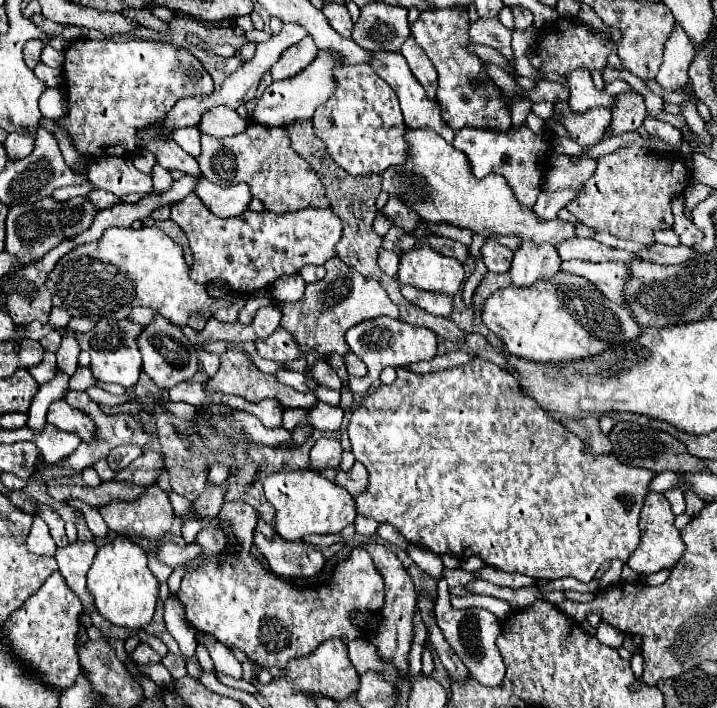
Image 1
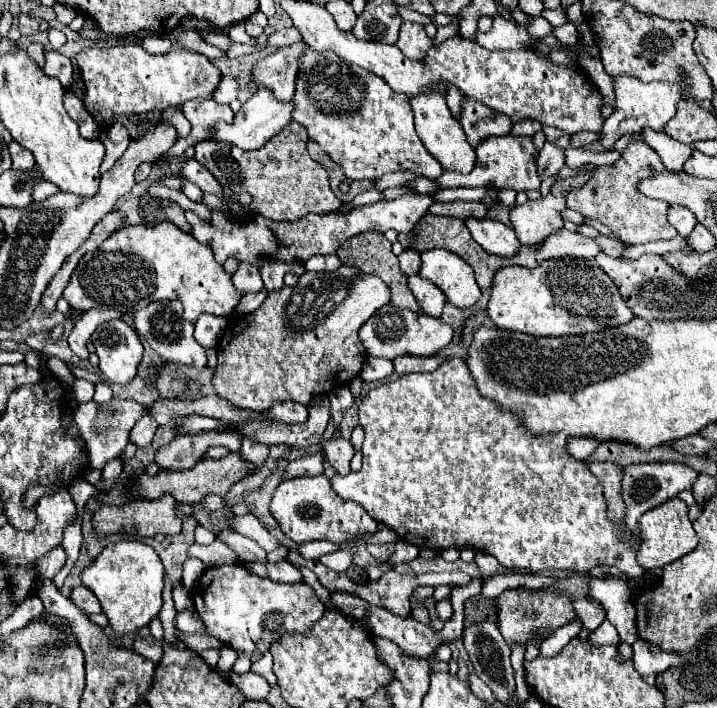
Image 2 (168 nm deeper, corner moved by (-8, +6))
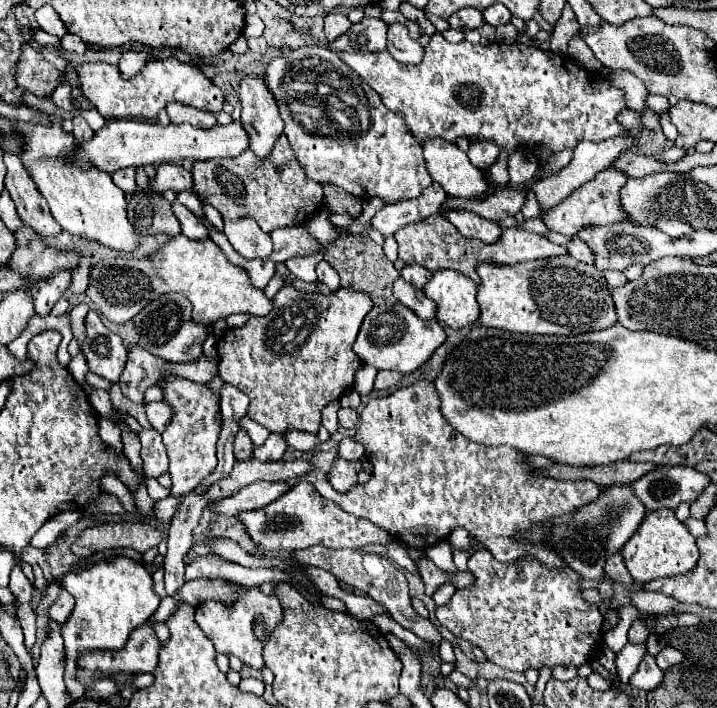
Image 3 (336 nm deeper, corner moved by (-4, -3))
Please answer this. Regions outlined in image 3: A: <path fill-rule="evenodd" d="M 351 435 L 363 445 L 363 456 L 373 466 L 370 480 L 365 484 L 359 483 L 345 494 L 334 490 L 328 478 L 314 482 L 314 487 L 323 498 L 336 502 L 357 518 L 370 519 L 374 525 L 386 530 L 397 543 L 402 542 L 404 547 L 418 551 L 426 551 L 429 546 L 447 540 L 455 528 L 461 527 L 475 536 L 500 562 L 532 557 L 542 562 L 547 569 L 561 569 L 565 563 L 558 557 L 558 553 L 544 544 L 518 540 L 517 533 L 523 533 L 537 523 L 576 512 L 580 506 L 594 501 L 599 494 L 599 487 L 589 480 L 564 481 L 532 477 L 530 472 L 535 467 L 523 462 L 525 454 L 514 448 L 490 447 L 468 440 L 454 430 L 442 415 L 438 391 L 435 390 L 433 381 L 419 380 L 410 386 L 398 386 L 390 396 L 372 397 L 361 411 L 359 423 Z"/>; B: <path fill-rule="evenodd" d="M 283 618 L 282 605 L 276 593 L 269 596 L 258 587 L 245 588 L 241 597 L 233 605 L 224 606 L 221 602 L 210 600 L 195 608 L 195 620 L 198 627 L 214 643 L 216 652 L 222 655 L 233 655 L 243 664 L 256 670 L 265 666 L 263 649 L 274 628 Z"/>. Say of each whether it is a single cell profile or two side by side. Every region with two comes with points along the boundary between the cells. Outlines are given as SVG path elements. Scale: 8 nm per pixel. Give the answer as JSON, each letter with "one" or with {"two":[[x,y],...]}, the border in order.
{"A":"one","B":"one"}

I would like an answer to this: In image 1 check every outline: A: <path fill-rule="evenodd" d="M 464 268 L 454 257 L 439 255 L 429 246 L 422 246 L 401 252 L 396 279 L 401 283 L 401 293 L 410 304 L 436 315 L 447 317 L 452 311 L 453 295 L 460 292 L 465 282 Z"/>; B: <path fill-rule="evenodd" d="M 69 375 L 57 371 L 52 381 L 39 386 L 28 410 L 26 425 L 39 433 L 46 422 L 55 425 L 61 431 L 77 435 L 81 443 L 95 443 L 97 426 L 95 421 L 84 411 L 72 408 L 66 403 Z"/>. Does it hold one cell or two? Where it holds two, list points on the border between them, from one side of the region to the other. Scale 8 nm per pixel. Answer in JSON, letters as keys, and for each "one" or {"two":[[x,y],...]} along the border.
{"A":{"two":[[401,284],[410,284],[421,290],[444,293],[452,297]]},"B":{"two":[[64,398],[56,398],[49,405],[46,412],[47,421]]}}

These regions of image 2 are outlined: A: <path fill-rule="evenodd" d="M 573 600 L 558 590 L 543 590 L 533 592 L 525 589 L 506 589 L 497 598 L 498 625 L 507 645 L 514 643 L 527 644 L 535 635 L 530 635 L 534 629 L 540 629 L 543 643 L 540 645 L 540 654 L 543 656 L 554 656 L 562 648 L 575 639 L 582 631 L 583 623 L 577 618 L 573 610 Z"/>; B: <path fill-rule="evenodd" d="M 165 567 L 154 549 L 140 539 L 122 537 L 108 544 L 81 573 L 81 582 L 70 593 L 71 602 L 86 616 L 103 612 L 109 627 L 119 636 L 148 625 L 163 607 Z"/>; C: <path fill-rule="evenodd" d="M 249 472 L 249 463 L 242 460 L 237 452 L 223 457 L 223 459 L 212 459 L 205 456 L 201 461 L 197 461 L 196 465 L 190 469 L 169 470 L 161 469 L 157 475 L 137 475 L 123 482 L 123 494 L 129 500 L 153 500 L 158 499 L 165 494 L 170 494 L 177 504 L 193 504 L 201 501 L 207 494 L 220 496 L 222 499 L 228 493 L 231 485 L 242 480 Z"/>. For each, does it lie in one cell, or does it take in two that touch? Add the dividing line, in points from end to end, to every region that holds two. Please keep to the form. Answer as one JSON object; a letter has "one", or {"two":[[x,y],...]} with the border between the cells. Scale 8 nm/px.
{"A":{"two":[[577,619],[563,624],[547,637],[542,638]]},"B":{"two":[[83,583],[95,596],[102,611]]},"C":"one"}

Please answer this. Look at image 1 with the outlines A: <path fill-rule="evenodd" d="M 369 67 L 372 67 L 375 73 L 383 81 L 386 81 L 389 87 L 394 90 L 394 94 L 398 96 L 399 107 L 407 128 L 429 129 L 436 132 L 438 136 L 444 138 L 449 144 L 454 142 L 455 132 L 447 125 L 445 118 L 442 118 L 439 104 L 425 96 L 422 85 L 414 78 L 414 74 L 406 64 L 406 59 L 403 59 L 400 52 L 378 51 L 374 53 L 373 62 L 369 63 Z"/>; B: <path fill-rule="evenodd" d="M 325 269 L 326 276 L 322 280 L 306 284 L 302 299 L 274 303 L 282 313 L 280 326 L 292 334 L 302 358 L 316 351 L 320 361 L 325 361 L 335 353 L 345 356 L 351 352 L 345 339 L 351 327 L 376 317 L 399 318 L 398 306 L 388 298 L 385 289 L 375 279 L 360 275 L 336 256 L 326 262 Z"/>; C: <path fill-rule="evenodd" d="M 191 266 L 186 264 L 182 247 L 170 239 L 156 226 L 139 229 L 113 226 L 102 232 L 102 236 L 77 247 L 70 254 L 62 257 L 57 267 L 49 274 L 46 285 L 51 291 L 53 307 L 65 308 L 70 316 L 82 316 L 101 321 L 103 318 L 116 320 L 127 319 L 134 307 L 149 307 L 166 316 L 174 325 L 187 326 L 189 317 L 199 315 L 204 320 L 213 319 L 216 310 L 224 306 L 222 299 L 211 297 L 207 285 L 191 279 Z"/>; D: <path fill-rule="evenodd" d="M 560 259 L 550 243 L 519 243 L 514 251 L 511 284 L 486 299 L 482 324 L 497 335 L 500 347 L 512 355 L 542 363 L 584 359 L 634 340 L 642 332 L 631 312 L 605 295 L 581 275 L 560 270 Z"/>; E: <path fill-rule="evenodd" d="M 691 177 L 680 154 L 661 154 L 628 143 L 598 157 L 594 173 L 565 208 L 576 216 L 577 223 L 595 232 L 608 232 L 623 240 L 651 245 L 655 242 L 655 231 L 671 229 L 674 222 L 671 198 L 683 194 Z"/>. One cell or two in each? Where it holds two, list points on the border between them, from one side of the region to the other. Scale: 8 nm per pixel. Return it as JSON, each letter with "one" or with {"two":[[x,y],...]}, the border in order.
{"A":"one","B":"one","C":"one","D":{"two":[[559,270],[539,278],[528,286],[511,284]]},"E":"one"}

